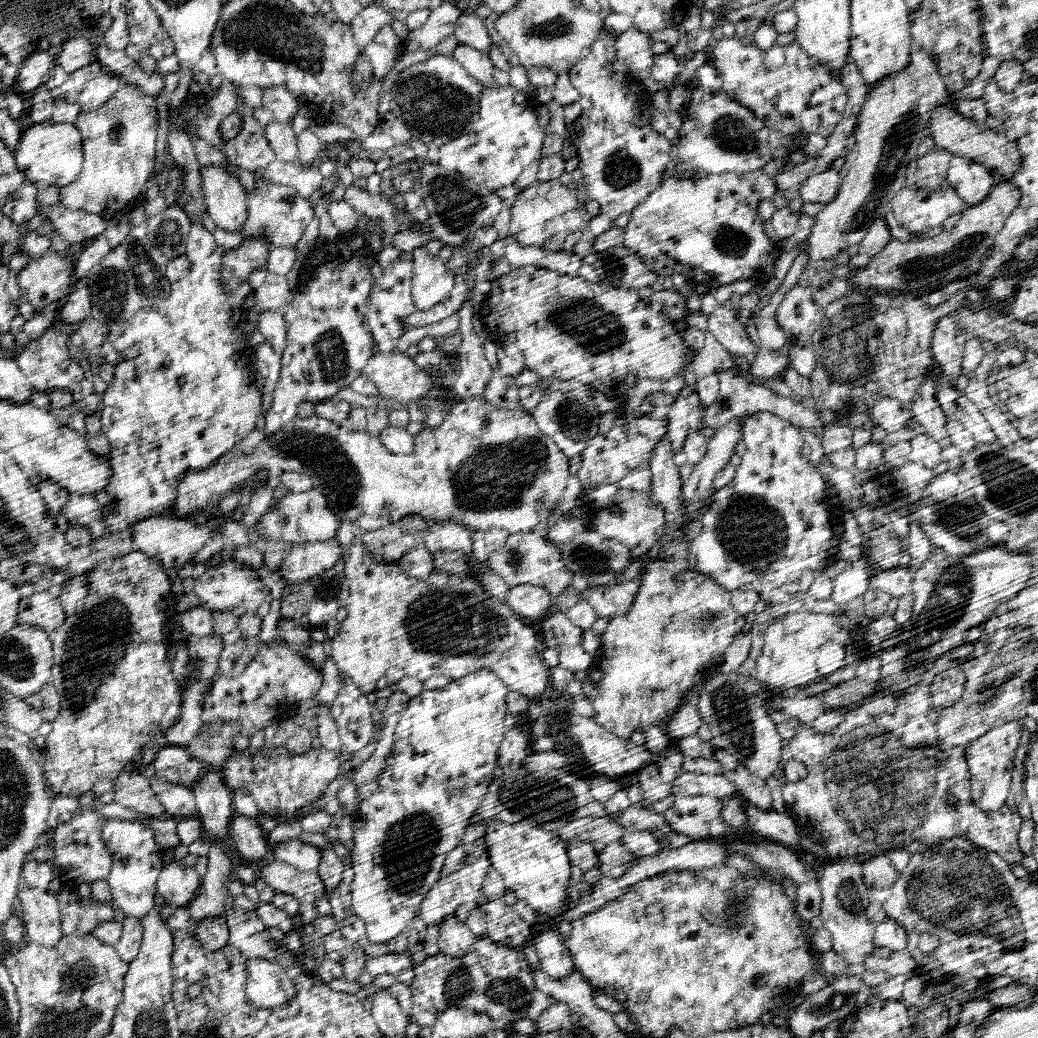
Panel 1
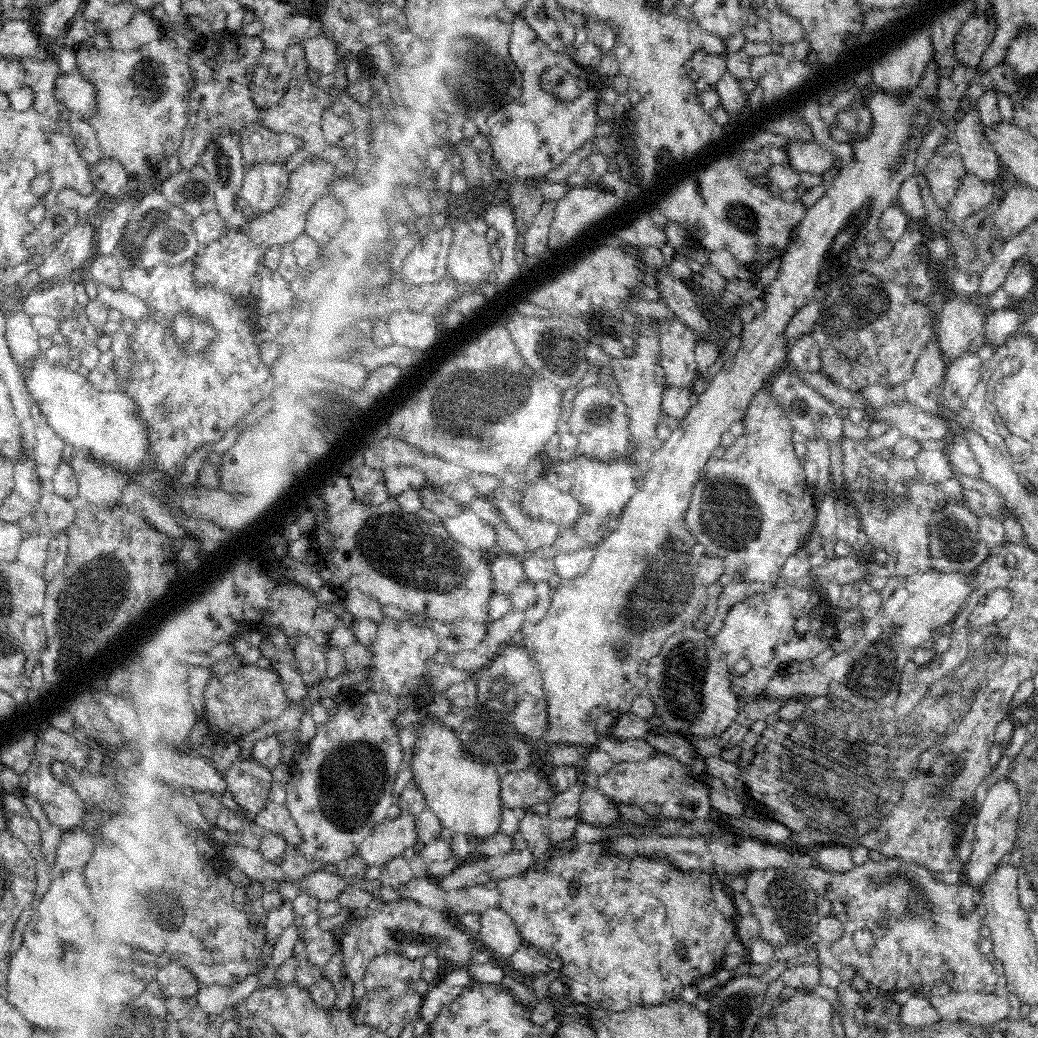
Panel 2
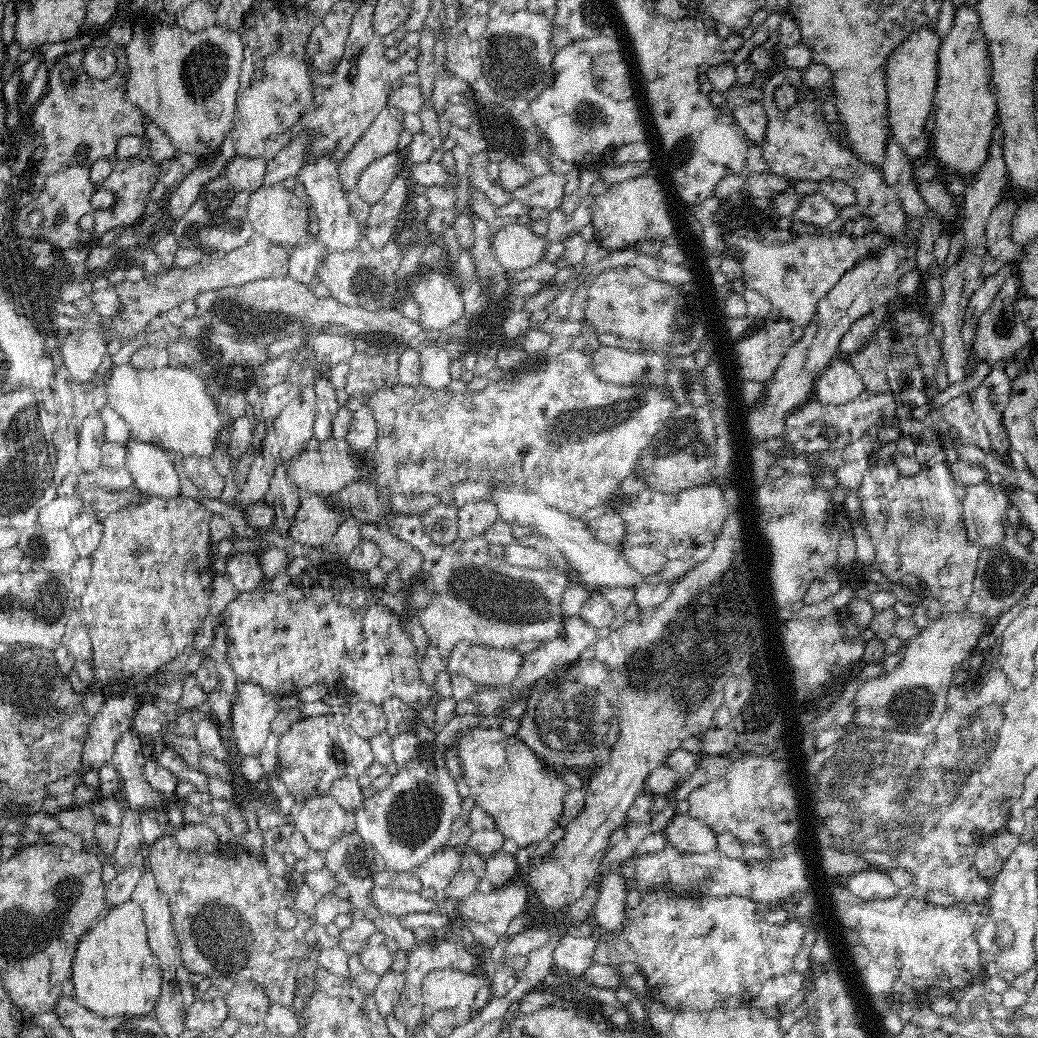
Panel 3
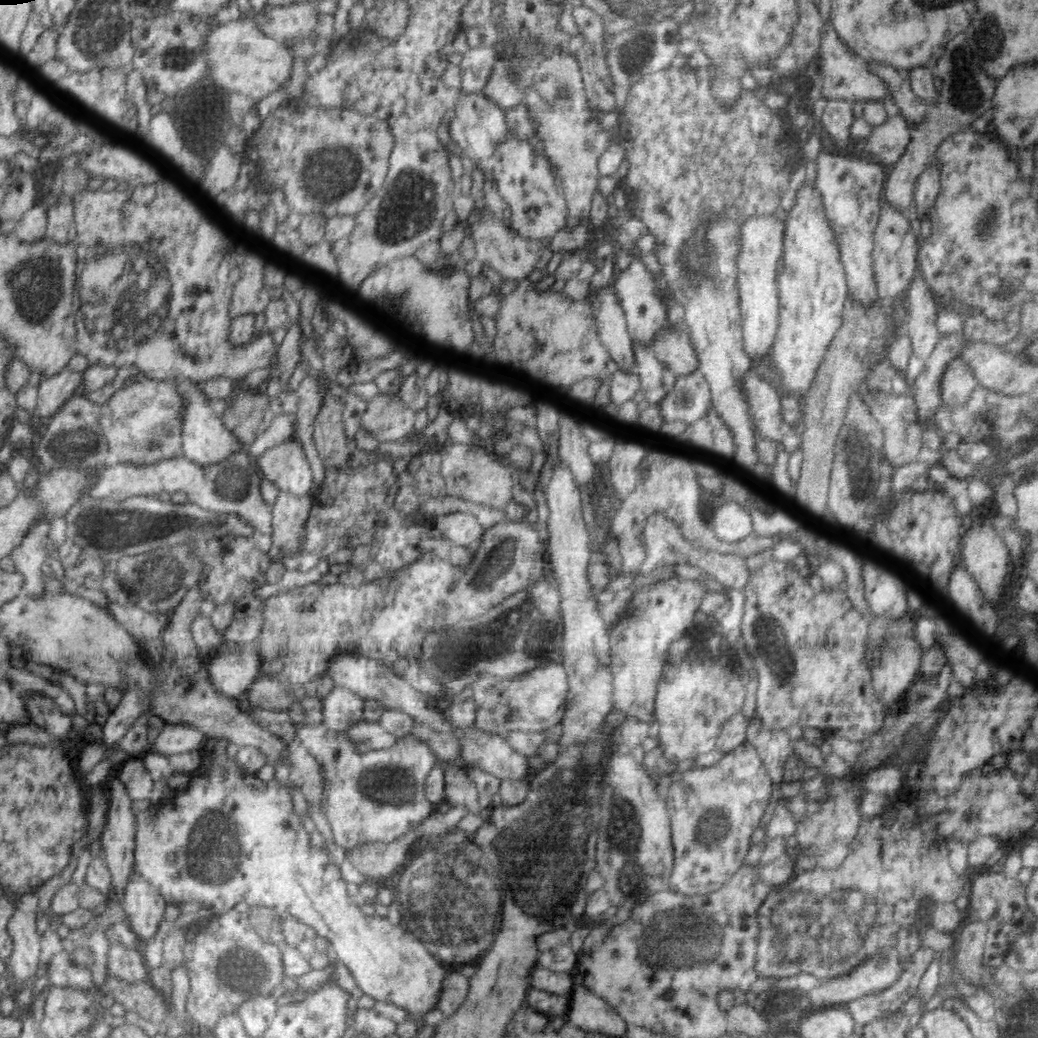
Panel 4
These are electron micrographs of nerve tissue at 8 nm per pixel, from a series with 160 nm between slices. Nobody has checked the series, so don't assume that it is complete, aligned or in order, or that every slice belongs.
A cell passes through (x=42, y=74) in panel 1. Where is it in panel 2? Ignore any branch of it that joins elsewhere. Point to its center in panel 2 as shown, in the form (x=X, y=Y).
(x=60, y=14)

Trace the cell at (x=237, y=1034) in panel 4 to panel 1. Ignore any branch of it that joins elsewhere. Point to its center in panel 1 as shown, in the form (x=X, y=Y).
(x=295, y=852)

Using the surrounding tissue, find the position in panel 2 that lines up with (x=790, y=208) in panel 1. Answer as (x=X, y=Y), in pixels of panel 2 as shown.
(x=797, y=178)

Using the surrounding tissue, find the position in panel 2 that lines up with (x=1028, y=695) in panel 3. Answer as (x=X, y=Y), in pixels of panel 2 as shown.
(x=984, y=674)

